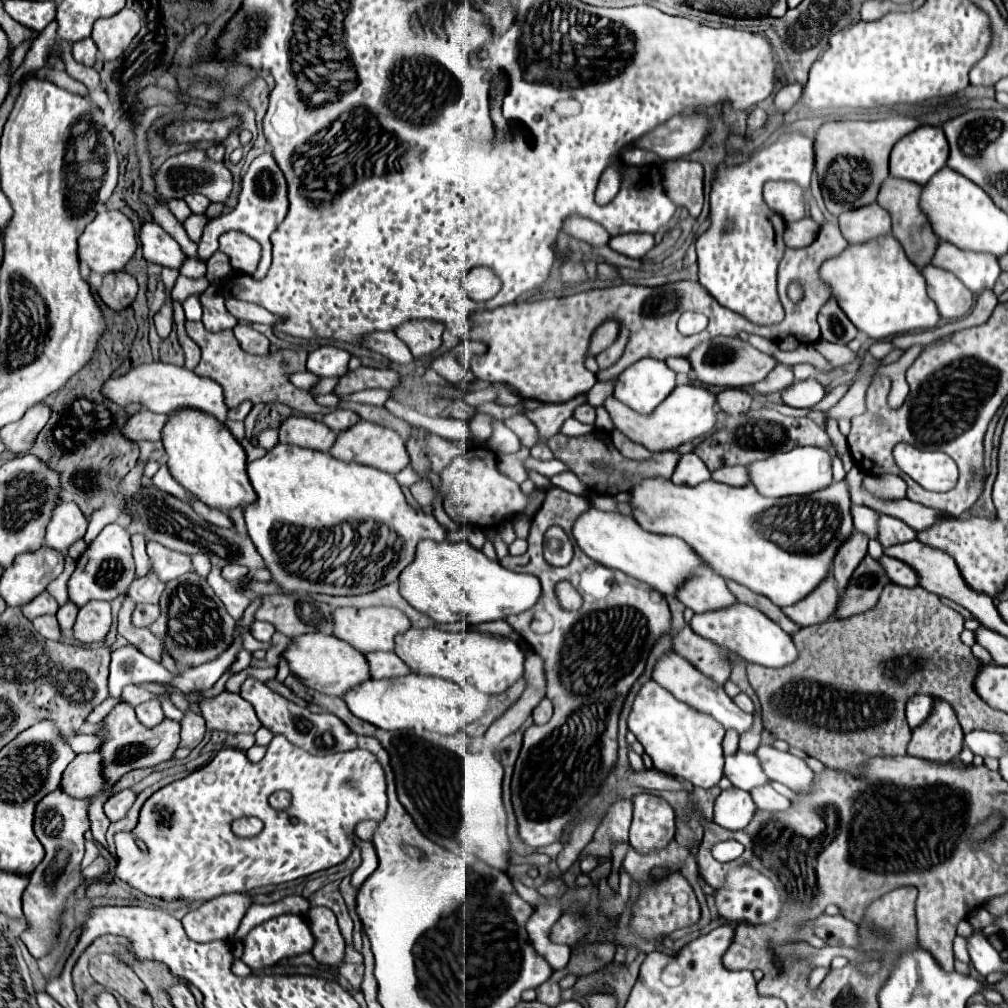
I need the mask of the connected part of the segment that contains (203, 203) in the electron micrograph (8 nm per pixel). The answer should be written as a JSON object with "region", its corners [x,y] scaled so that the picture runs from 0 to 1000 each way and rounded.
{"region":[[[188,191],[188,193],[183,195],[183,199],[190,207],[190,211],[202,211],[206,207],[206,203],[208,203],[208,199],[198,191]]]}

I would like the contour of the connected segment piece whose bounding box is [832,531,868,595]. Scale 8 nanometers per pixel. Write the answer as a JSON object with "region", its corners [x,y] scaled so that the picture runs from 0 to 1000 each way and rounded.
{"region":[[[849,527],[845,535],[841,535],[841,539],[837,539],[837,543],[833,543],[833,547],[829,549],[825,570],[831,578],[833,590],[837,590],[847,564],[853,561],[853,555],[859,553],[859,543],[861,543],[861,533]]]}

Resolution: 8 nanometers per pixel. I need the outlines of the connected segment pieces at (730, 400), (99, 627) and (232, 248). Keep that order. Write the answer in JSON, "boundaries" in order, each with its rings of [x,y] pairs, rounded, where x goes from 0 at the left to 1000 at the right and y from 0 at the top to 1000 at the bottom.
{"boundaries":[[[[718,386],[712,390],[712,402],[720,412],[734,412],[744,406],[746,394],[736,386]]],[[[87,596],[77,606],[73,618],[73,632],[79,638],[103,636],[109,624],[109,598],[107,596]]],[[[226,229],[218,233],[216,249],[228,255],[228,263],[236,273],[252,271],[258,259],[258,241],[238,229]]]]}

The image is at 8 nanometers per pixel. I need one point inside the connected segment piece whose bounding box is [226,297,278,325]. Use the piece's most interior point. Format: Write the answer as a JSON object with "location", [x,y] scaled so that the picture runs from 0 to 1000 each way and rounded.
{"location":[244,310]}

